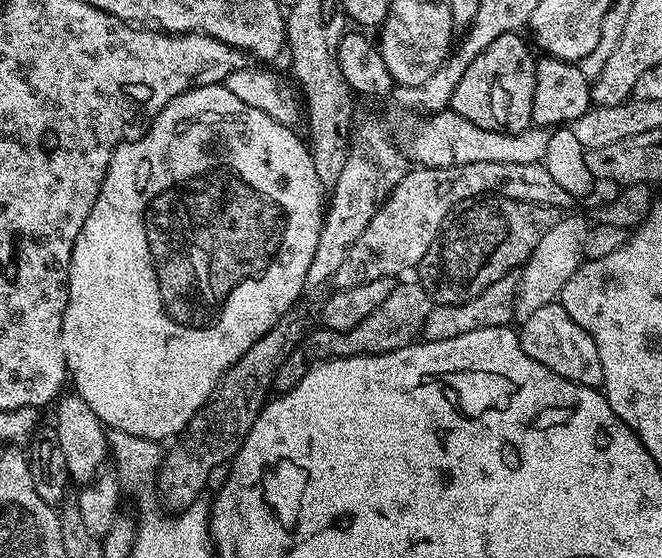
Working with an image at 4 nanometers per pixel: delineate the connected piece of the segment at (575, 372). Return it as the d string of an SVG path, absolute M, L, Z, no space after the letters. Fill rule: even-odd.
M553 302L534 310L530 318L526 318L519 325L518 335L522 350L534 358L534 362L542 362L554 374L558 374L567 380L573 380L576 384L584 384L588 388L599 389L604 382L602 370L602 358L598 356L598 346L559 302Z

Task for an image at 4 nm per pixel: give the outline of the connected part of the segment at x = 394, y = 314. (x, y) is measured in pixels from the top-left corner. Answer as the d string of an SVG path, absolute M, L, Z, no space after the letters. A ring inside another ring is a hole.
M418 282L403 283L397 283L390 298L386 298L386 302L382 302L382 306L378 306L378 310L374 310L368 317L362 318L362 322L358 322L358 326L354 326L354 330L335 332L323 326L313 327L300 341L298 347L280 361L278 370L272 379L271 391L276 394L288 392L314 364L321 364L341 356L381 356L413 343L423 333L426 314L431 310L433 303L425 294L421 284Z

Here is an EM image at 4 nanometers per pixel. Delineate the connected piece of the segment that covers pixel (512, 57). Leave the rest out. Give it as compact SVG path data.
M514 32L502 34L474 58L456 85L450 103L451 111L482 130L521 132L530 127L536 89L536 60L530 44L528 49L522 37Z

